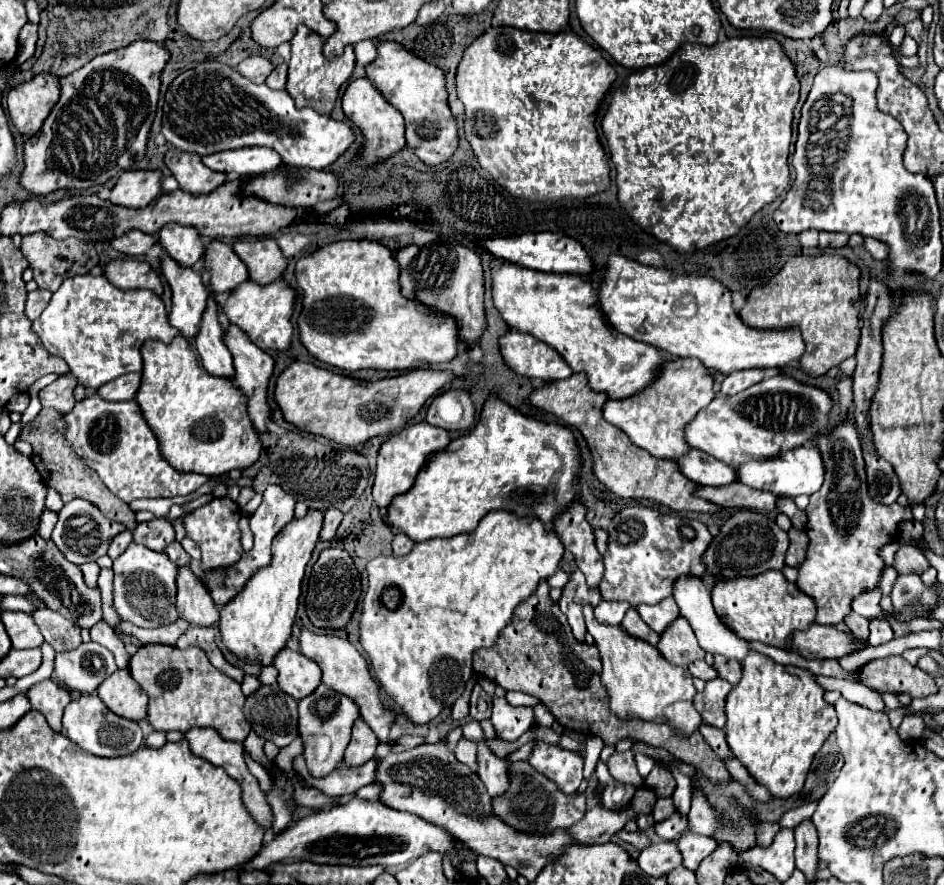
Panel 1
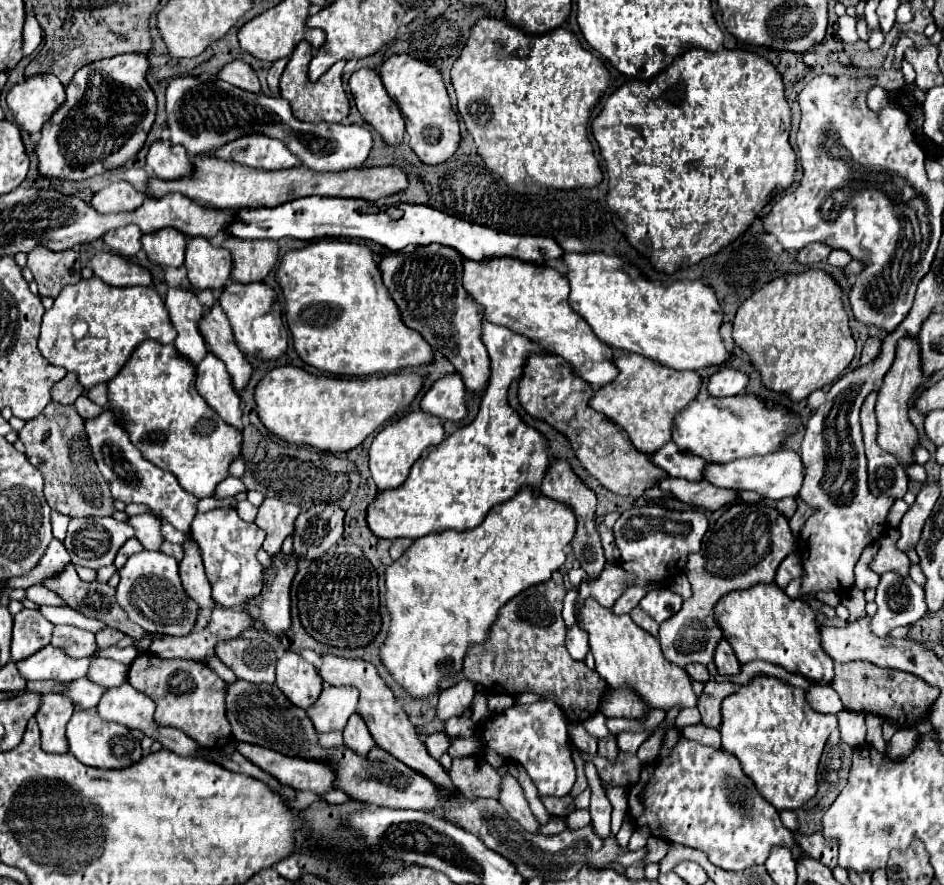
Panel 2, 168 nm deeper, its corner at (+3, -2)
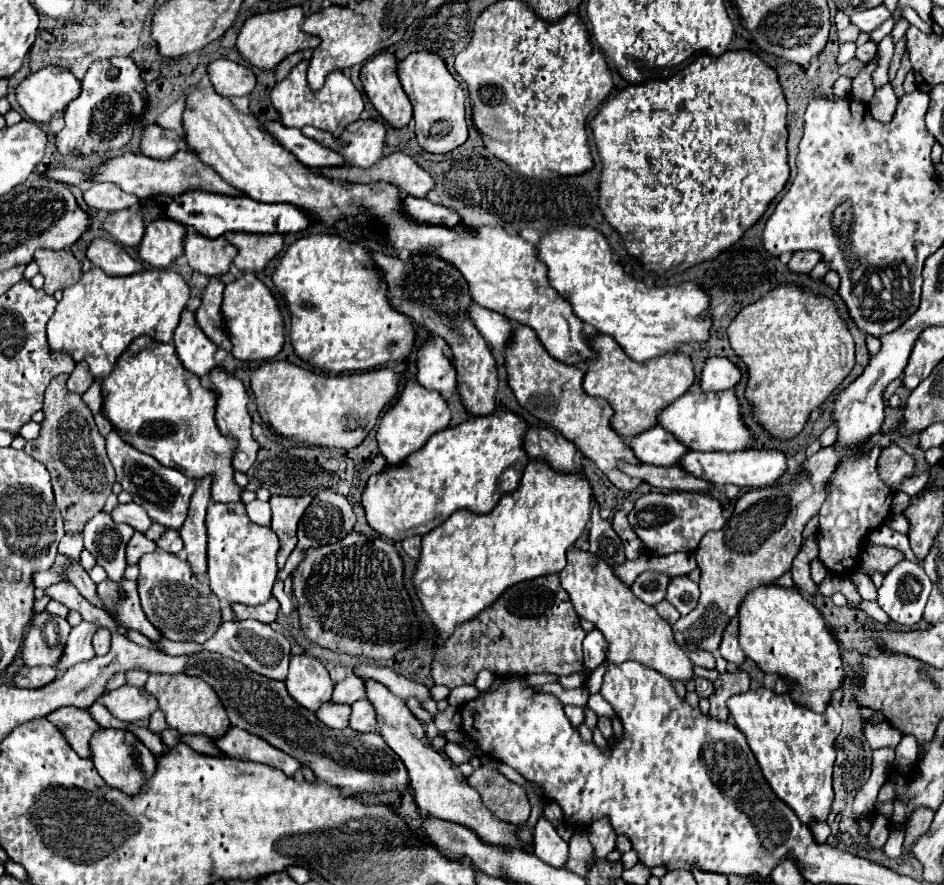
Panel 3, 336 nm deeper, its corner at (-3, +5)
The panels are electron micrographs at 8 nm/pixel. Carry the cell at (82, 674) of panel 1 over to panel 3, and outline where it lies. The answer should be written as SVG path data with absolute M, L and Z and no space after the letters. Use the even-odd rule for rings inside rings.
M129 670L129 672L127 672L127 684L143 688L145 682L147 682L147 676L149 676L149 674L143 672L143 670Z

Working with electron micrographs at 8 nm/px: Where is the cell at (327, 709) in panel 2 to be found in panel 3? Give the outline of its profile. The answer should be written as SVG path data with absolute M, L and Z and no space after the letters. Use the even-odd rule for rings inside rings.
M349 674L345 680L337 682L335 692L333 692L333 702L337 704L353 704L357 700L365 698L365 680Z

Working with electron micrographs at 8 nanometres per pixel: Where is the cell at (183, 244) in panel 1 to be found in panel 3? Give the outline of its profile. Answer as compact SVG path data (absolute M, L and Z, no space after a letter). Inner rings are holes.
M169 218L153 220L145 228L145 236L137 248L137 254L141 260L155 268L167 268L175 258L183 254L183 236L183 224Z

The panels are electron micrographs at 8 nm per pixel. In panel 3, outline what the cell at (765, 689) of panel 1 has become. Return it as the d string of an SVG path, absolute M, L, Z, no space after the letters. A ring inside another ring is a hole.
M769 688L735 694L727 700L727 708L735 726L747 736L747 742L767 778L771 790L783 800L803 824L825 822L833 804L833 762L835 738L841 730L841 716L835 706L823 714L797 706L789 694L775 694Z

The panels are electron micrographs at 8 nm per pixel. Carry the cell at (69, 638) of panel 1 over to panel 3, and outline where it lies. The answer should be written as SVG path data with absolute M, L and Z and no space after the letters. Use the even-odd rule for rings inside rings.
M99 630L99 632L95 634L95 638L93 638L93 648L95 648L95 654L97 654L97 656L107 654L109 648L111 648L111 632Z

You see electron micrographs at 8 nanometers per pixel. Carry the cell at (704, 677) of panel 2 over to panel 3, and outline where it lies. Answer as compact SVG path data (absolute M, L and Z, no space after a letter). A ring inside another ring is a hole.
M689 652L689 658L695 666L703 666L709 670L715 668L715 656L711 652Z

